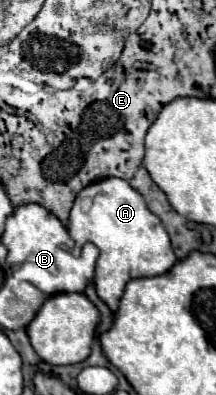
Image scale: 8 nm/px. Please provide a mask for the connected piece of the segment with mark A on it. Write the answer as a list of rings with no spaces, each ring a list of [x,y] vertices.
[[[118,177],[90,183],[78,193],[70,211],[68,233],[78,247],[94,243],[100,249],[94,287],[98,297],[114,313],[130,279],[162,275],[178,261],[162,221],[148,211],[144,197]]]

